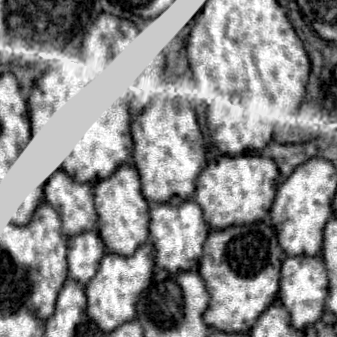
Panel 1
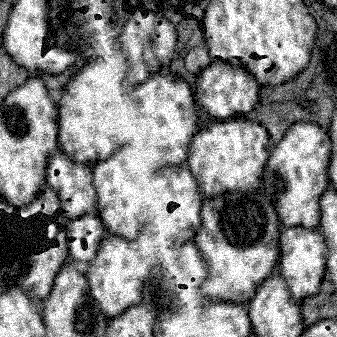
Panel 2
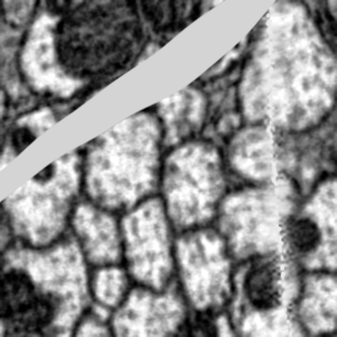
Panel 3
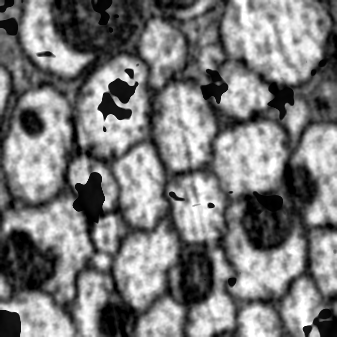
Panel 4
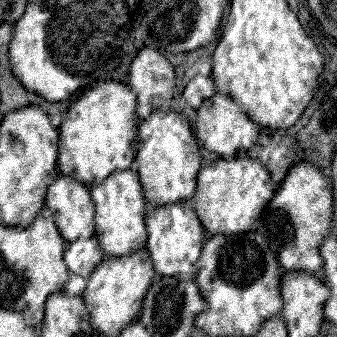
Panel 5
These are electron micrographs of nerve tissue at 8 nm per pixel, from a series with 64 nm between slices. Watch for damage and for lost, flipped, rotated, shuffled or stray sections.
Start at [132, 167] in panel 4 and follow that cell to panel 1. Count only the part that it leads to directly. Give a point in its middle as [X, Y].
[124, 213]

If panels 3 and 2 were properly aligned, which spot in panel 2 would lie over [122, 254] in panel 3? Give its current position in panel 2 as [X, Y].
[97, 205]

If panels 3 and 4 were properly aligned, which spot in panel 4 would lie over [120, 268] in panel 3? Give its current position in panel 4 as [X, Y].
[115, 215]

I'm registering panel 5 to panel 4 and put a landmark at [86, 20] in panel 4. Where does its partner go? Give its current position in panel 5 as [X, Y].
[77, 43]

